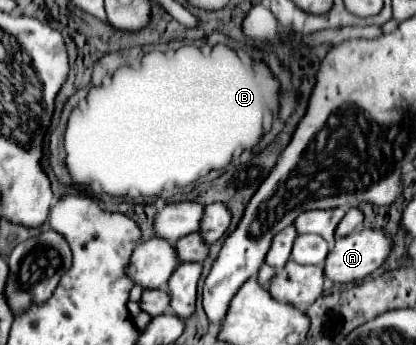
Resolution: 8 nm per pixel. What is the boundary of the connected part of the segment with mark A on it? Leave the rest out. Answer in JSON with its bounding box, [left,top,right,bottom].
[324,231,390,283]

